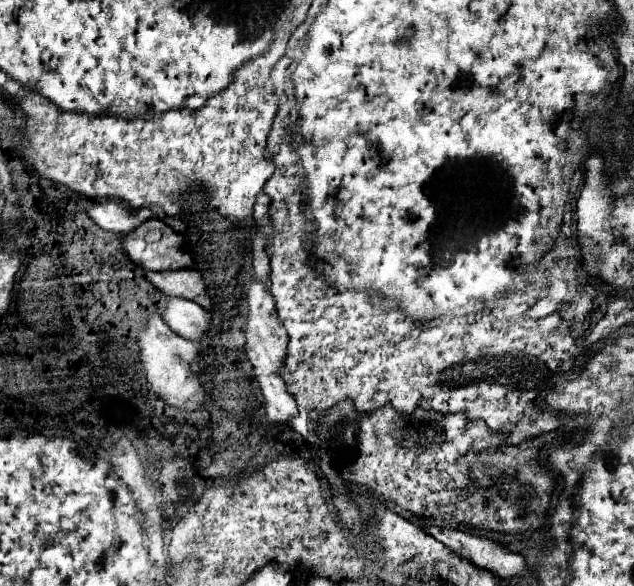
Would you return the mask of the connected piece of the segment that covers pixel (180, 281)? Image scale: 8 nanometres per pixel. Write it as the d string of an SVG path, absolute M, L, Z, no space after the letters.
M184 268L184 270L172 270L172 272L170 270L168 272L146 272L146 276L166 296L194 300L206 310L214 308L214 300L210 298L204 278L198 270Z

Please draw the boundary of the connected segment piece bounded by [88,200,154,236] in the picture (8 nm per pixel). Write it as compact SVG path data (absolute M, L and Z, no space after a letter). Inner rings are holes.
M98 200L96 206L88 210L88 214L100 228L116 232L120 236L132 232L146 220L154 218L154 212L150 208L140 208L140 210L134 210L132 214L120 202L114 202L114 200L108 200L108 202Z

